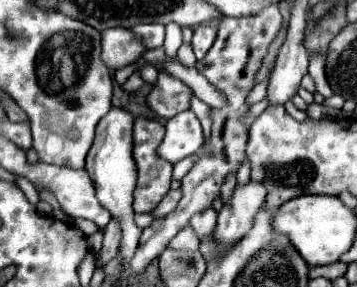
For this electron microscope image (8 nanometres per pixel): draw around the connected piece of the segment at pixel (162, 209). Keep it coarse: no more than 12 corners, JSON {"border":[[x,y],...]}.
{"border":[[169,190],[151,212],[153,218],[165,218],[175,210],[181,190]]}

